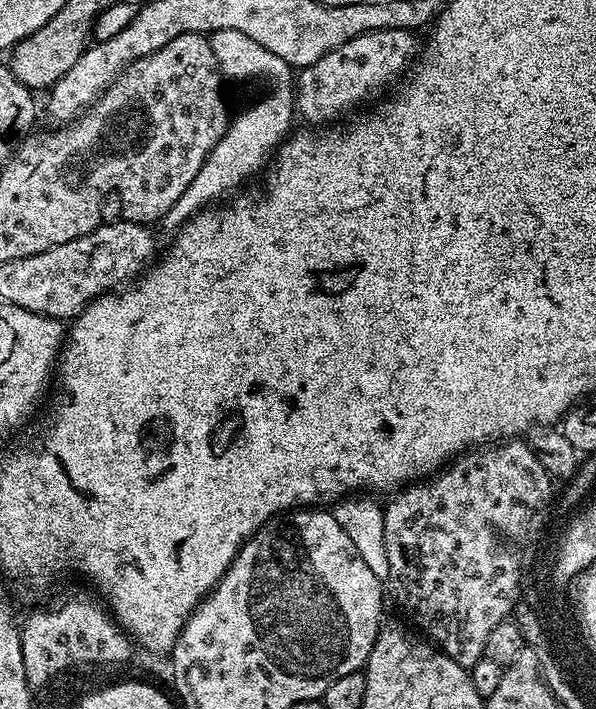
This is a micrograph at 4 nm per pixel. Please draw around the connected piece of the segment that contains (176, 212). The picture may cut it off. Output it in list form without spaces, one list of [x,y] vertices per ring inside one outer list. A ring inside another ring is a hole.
[[[291,83],[278,85],[265,100],[256,100],[249,108],[242,109],[237,116],[235,113],[214,150],[210,150],[206,162],[202,162],[202,170],[198,170],[194,182],[186,186],[186,194],[182,194],[182,198],[178,198],[174,206],[170,206],[162,221],[163,227],[179,229],[180,225],[192,219],[196,213],[205,211],[211,205],[208,204],[211,200],[223,201],[223,196],[235,184],[240,184],[247,176],[254,175],[256,168],[263,169],[273,159],[276,149],[293,131],[292,116],[294,120],[294,88]]]

